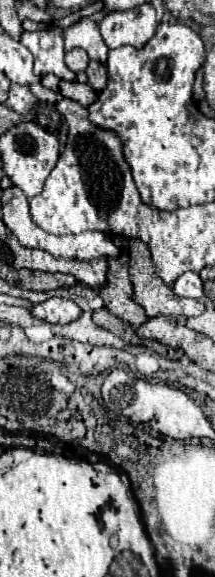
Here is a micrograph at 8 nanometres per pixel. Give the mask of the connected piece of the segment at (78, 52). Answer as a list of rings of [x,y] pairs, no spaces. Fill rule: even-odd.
[[[73,48],[73,50],[69,50],[69,52],[65,54],[65,64],[67,64],[67,68],[73,70],[73,72],[81,72],[81,70],[85,70],[87,64],[89,64],[89,60],[87,60],[87,52],[83,52],[81,48]]]

